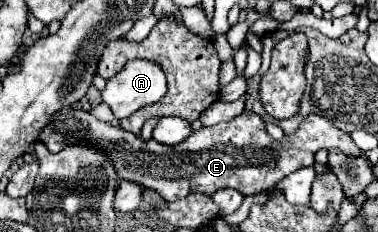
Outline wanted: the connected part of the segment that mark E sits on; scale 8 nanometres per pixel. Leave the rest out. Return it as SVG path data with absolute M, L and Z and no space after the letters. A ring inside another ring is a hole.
M64 108L56 112L56 116L52 116L50 126L46 126L38 138L48 146L50 152L60 152L64 146L72 144L96 146L116 166L116 172L122 180L148 186L156 190L166 202L180 200L192 192L212 196L222 188L234 188L244 196L268 190L290 172L312 166L314 154L322 148L338 148L348 156L362 154L350 134L338 130L336 126L332 126L332 122L328 122L328 118L318 114L304 118L294 134L284 135L278 142L272 142L266 132L266 122L258 114L242 112L230 122L208 128L204 126L198 132L192 132L184 142L166 146L154 142L154 138L144 140L142 136L126 132L120 126L100 122L90 112Z

